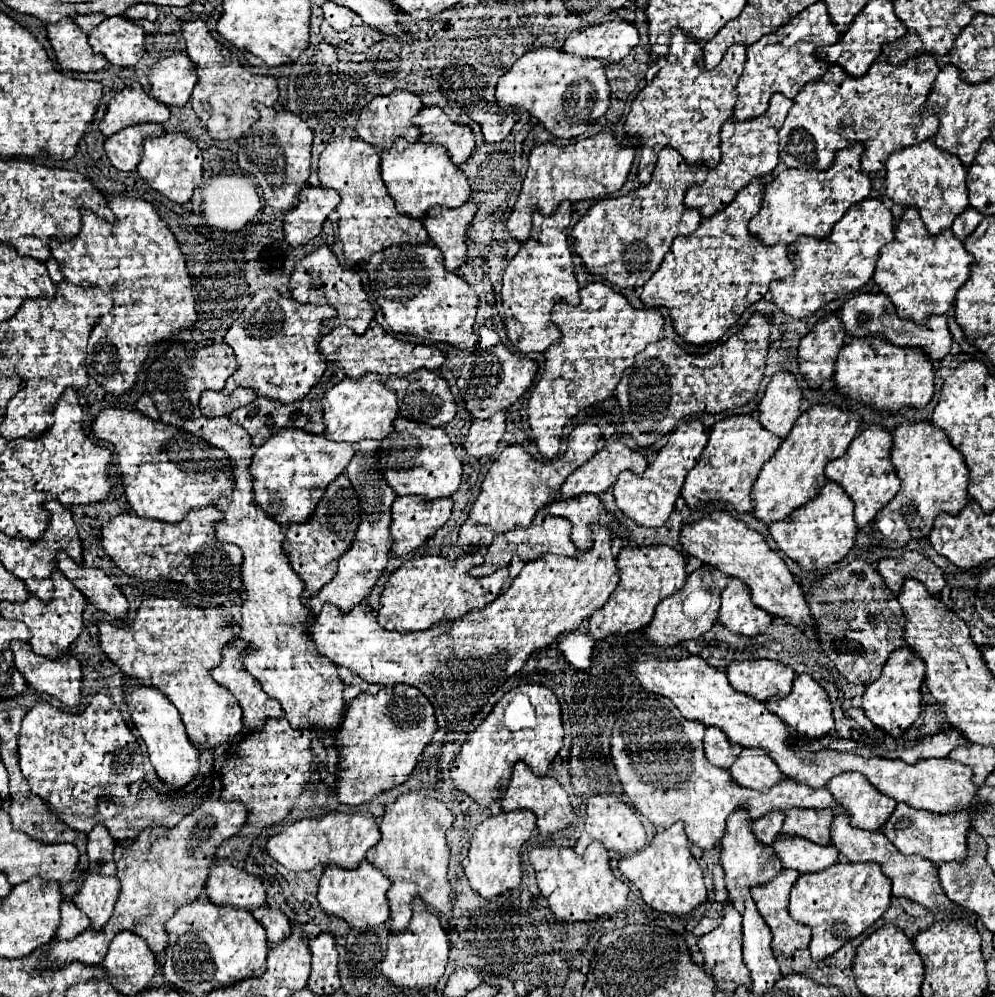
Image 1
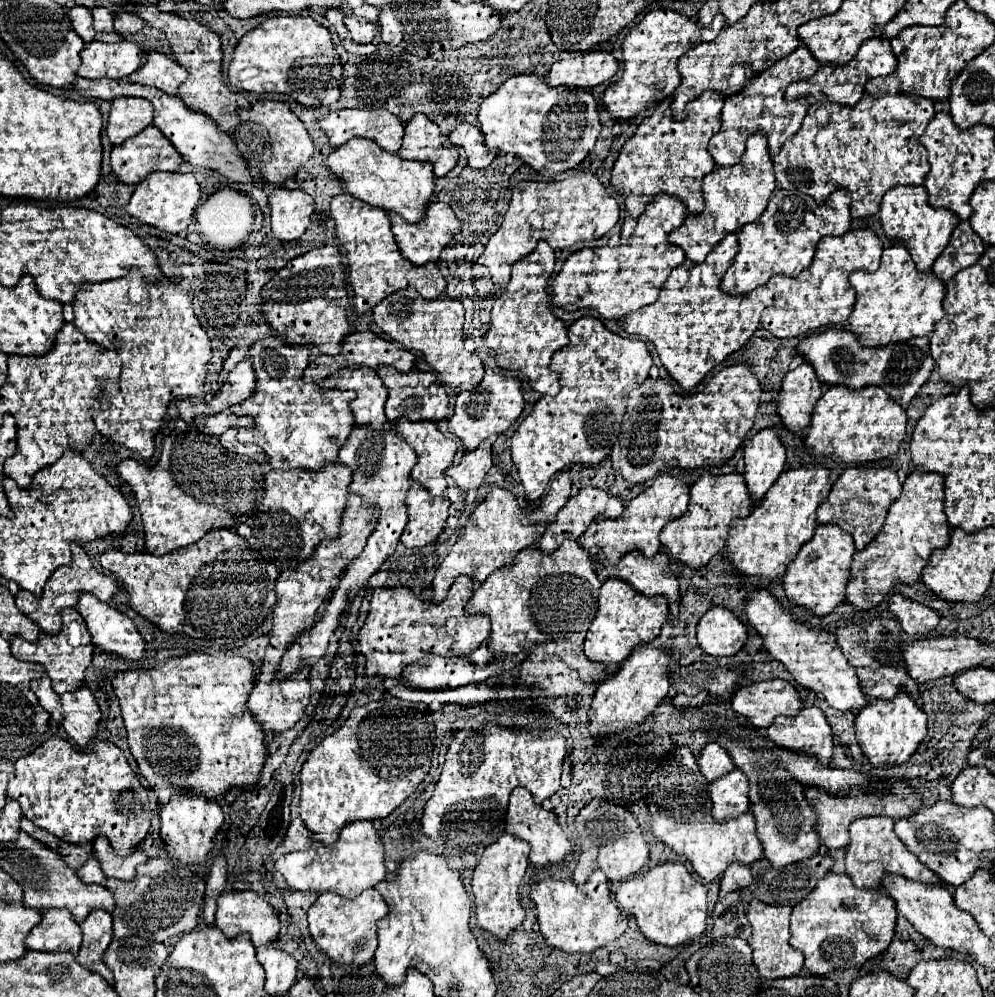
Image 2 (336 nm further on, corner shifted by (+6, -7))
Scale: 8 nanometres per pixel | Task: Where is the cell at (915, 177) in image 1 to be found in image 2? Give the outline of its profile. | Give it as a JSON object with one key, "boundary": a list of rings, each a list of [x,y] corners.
{"boundary":[[[898,186],[890,188],[880,204],[880,222],[888,238],[902,240],[916,262],[916,266],[922,272],[930,272],[934,260],[942,254],[942,248],[946,248],[946,240],[950,240],[950,232],[954,230],[954,224],[958,224],[958,216],[946,208],[934,208],[928,204],[928,192],[924,186]]]}

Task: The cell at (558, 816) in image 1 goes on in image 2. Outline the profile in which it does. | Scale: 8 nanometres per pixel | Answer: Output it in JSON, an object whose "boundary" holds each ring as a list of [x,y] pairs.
{"boundary":[[[522,786],[514,788],[510,794],[510,804],[508,804],[508,814],[506,814],[506,832],[526,840],[532,848],[530,852],[530,862],[536,866],[546,866],[546,864],[556,864],[566,860],[570,854],[570,840],[566,838],[562,826],[556,822],[556,816],[552,810],[544,810],[540,804],[536,804],[530,796],[530,792]]]}

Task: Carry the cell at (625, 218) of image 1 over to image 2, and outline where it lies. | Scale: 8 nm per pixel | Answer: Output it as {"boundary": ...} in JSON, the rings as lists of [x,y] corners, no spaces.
{"boundary":[[[654,196],[640,216],[630,244],[582,248],[566,258],[562,270],[552,280],[554,304],[568,310],[594,308],[602,318],[618,320],[628,312],[656,302],[670,270],[686,258],[682,248],[668,242],[668,234],[682,226],[684,216],[686,208],[682,208],[682,200],[674,200],[674,196]]]}

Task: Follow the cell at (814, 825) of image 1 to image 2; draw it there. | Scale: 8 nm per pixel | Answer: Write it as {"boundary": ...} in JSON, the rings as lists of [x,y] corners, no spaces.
{"boundary":[[[890,782],[890,790],[886,790],[882,794],[880,792],[872,792],[872,790],[868,790],[868,792],[854,790],[854,792],[850,792],[844,798],[836,798],[836,796],[830,796],[828,792],[824,792],[822,788],[806,788],[804,796],[806,796],[808,804],[816,812],[814,832],[818,834],[822,848],[826,848],[828,852],[848,846],[848,842],[850,842],[850,838],[848,838],[848,824],[854,818],[858,818],[858,816],[890,816],[890,818],[898,820],[898,818],[912,816],[922,806],[920,794],[914,792],[910,786],[906,786],[904,782]]]}

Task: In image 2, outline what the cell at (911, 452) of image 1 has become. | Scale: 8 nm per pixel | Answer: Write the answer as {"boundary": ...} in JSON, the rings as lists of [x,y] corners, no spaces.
{"boundary":[[[910,472],[902,484],[900,498],[890,506],[886,522],[882,530],[876,534],[876,538],[860,552],[854,554],[852,570],[850,570],[850,582],[846,588],[846,602],[850,602],[856,610],[870,610],[874,604],[878,604],[898,582],[916,582],[920,578],[922,568],[926,566],[930,552],[934,548],[944,548],[950,540],[950,526],[946,526],[946,514],[944,514],[944,480],[938,472]]]}

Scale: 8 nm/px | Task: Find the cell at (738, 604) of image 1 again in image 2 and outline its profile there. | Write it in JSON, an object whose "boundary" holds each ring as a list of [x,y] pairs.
{"boundary":[[[712,606],[698,622],[698,644],[712,656],[734,656],[748,640],[748,628],[724,606]]]}

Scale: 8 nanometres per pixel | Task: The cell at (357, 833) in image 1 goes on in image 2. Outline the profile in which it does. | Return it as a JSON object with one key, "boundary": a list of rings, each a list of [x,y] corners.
{"boundary":[[[370,820],[350,822],[342,828],[338,840],[330,846],[308,848],[284,854],[276,860],[276,870],[286,878],[288,886],[302,892],[334,892],[344,898],[356,898],[360,892],[374,888],[386,878],[384,848]]]}

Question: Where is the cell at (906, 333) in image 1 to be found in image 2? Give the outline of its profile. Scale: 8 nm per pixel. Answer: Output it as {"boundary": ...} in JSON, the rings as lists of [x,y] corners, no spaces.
{"boundary":[[[830,326],[802,338],[798,344],[798,352],[814,366],[816,376],[822,384],[846,384],[850,388],[864,388],[868,384],[878,384],[896,402],[908,406],[908,402],[916,396],[922,384],[928,382],[934,370],[934,360],[930,356],[928,344],[930,342],[926,336],[916,336],[910,338],[910,352],[908,342],[894,342],[888,346],[868,348],[862,346],[860,336],[856,336],[854,332]]]}

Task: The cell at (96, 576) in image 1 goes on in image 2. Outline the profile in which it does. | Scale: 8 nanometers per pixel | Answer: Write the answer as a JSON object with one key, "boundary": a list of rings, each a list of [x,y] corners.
{"boundary":[[[82,594],[76,610],[88,624],[92,642],[100,652],[120,654],[130,660],[144,656],[144,640],[128,616],[110,604],[102,604],[92,594]]]}

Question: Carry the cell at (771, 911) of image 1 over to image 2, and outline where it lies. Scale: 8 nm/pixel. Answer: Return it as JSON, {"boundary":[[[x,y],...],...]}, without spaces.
{"boundary":[[[752,900],[746,908],[746,916],[752,924],[752,936],[748,938],[748,944],[754,952],[754,964],[758,966],[758,972],[762,978],[790,978],[798,976],[804,966],[804,956],[796,948],[788,944],[790,932],[788,932],[788,920],[790,920],[790,906],[770,906],[758,900]]]}

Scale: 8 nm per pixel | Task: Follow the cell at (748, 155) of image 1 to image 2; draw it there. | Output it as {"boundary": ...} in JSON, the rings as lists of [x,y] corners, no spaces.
{"boundary":[[[754,134],[746,142],[746,152],[740,162],[734,166],[716,166],[710,174],[704,176],[702,192],[706,208],[698,216],[686,216],[684,224],[670,232],[668,242],[680,246],[686,252],[686,258],[700,264],[708,252],[726,236],[728,232],[740,230],[748,222],[756,222],[760,214],[766,210],[766,204],[776,188],[776,178],[772,170],[772,158],[766,144],[766,138]]]}

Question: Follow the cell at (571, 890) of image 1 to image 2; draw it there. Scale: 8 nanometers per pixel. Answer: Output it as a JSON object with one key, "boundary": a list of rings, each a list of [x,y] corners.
{"boundary":[[[594,870],[586,884],[576,886],[568,880],[546,878],[530,886],[530,898],[538,910],[540,932],[546,942],[564,952],[590,952],[600,946],[608,946],[612,940],[624,934],[628,916],[620,910],[608,888],[608,878],[602,870]]]}

